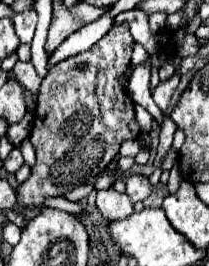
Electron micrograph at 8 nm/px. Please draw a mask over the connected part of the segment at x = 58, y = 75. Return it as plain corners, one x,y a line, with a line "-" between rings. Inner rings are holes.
122,23
120,27
112,27
88,53
56,63
50,75
44,77
30,133
30,141
36,149
36,165
28,181
20,183
16,189
18,201
24,207
42,207
46,199
62,197
78,185
90,183
116,159
124,141
140,137
134,119
134,103
118,83
120,75
130,65
132,43
130,27
-
78,63
84,63
84,71
80,73
74,71

